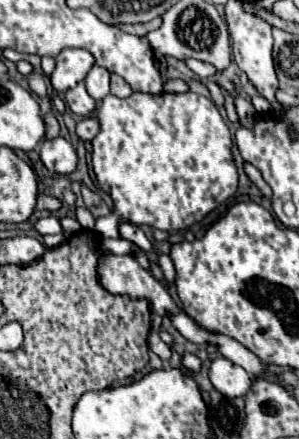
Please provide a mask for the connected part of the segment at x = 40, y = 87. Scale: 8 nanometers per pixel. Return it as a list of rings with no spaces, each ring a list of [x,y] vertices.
[[[30,74],[28,76],[28,84],[30,84],[30,90],[34,92],[34,94],[38,94],[40,98],[44,98],[46,96],[46,82],[44,82],[44,78],[40,76],[40,74]]]

